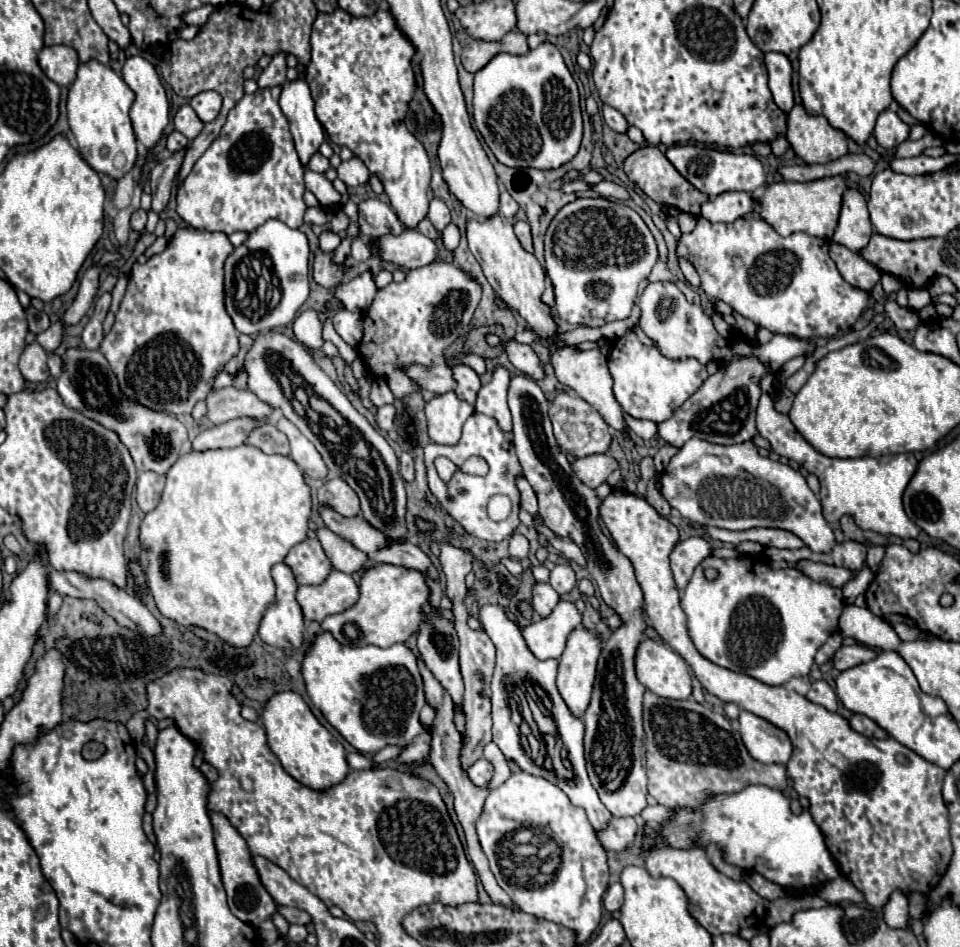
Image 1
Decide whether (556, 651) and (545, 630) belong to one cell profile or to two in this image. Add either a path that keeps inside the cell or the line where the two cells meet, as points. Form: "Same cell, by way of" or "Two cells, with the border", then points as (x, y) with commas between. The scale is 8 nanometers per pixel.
Same cell, by way of (545, 645)

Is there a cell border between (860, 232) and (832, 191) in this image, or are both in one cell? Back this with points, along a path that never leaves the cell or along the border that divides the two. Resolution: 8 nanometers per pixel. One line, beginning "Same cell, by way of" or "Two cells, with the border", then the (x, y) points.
Two cells, with the border (831, 241), (832, 236), (836, 231), (837, 223), (839, 220), (842, 196), (844, 195), (844, 192), (846, 191), (846, 188), (849, 185)

